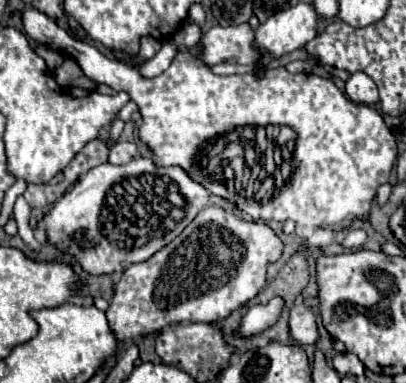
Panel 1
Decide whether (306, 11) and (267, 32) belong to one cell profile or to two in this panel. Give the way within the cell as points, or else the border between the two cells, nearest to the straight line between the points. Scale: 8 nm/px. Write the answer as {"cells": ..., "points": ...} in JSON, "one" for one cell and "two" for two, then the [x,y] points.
{"cells":"one","points":[[288,26]]}

